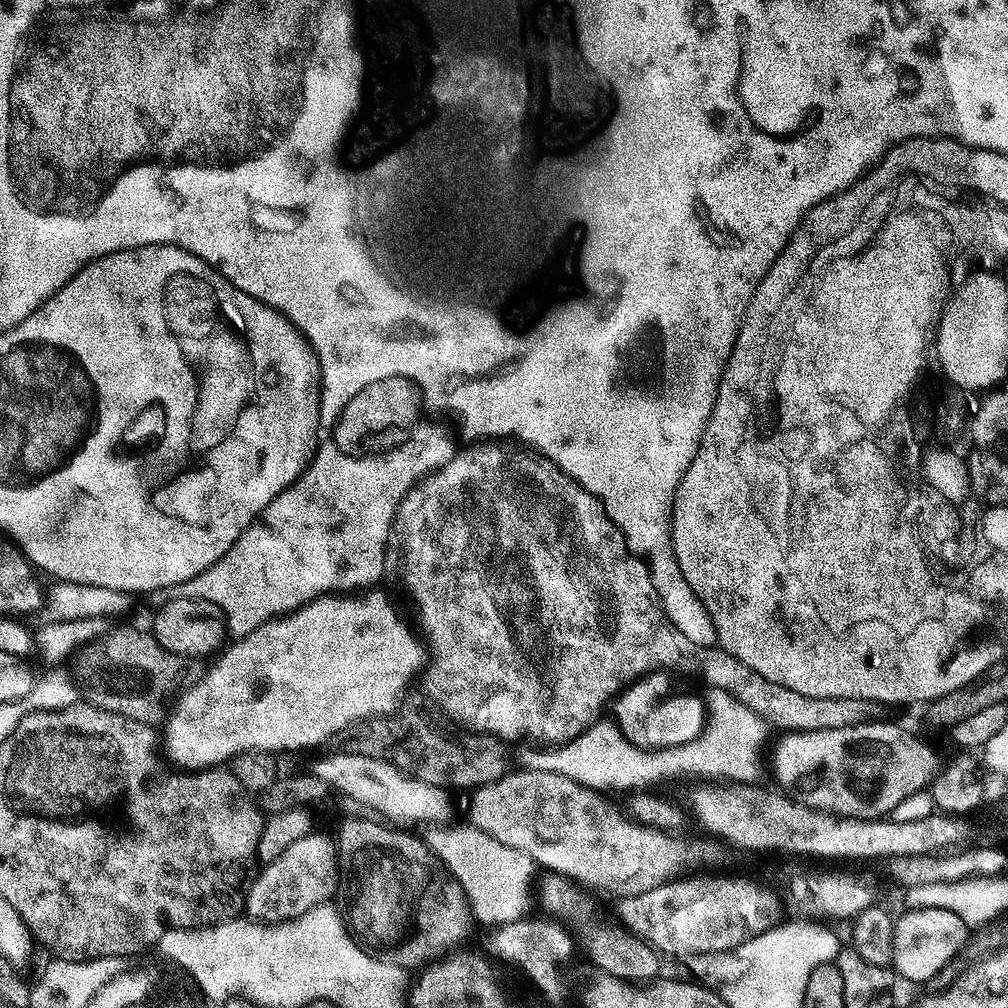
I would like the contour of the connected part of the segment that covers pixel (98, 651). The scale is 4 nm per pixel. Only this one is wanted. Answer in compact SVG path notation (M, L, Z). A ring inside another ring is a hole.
M114 628L93 643L83 656L87 699L102 710L153 726L167 721L170 705L177 699L178 693L198 676L195 659L166 650L151 631L144 629L143 632L140 628Z

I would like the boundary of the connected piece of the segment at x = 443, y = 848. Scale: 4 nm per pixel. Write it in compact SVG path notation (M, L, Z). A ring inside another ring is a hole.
M432 822L427 825L428 828L422 832L422 839L428 845L428 849L441 857L448 871L452 873L457 882L462 886L462 890L468 899L468 907L475 919L484 924L496 924L503 926L511 924L514 920L523 920L529 915L528 907L532 904L532 879L538 873L537 865L522 850L514 850L514 846L502 846L490 834L482 834L482 830L472 827L467 822L456 824L453 828L447 828L449 825L444 822Z

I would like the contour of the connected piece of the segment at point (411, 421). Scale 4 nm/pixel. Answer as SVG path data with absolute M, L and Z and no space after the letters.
M405 376L382 378L378 382L370 382L366 390L350 398L330 436L338 450L348 456L375 456L377 452L388 452L406 442L416 425L421 423L420 412L422 397L412 381Z

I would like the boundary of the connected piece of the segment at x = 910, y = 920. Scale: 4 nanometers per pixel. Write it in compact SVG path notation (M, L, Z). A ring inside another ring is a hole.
M907 909L901 916L895 917L894 926L894 958L891 967L901 981L909 980L912 984L924 984L932 980L955 956L964 951L970 939L970 926L942 909Z

